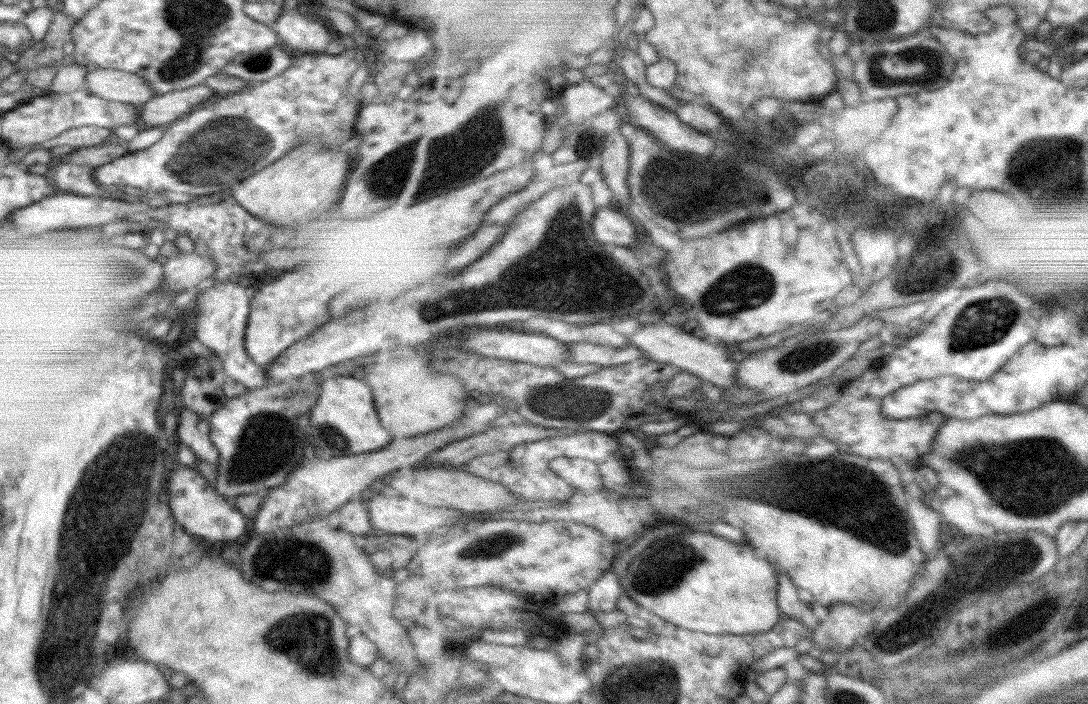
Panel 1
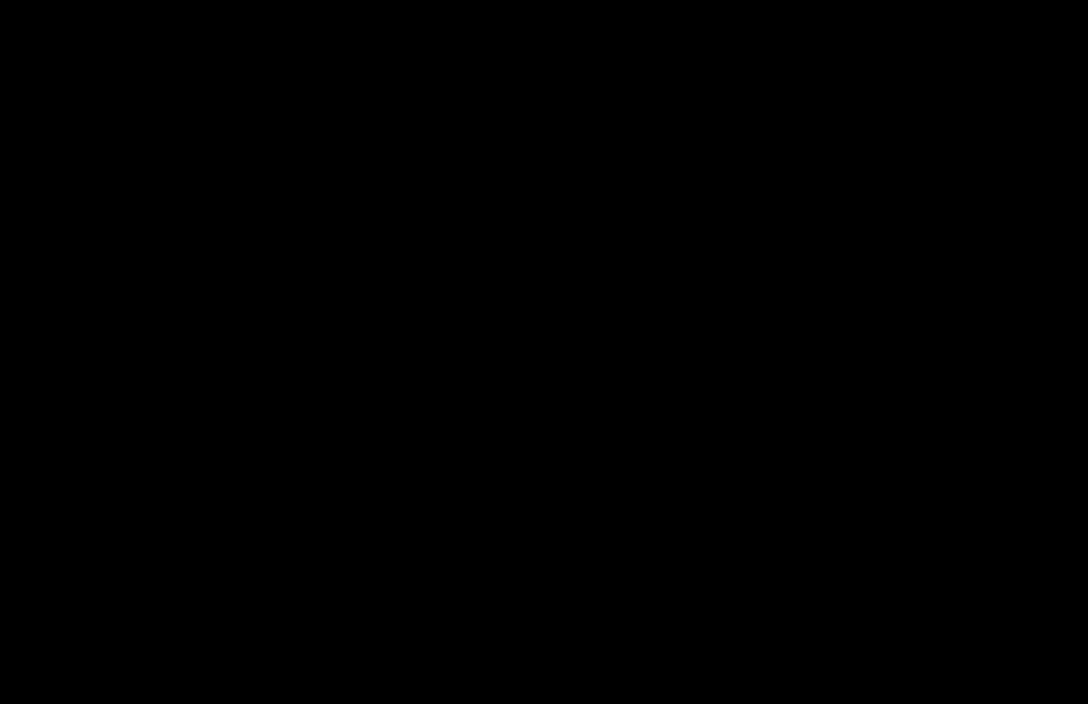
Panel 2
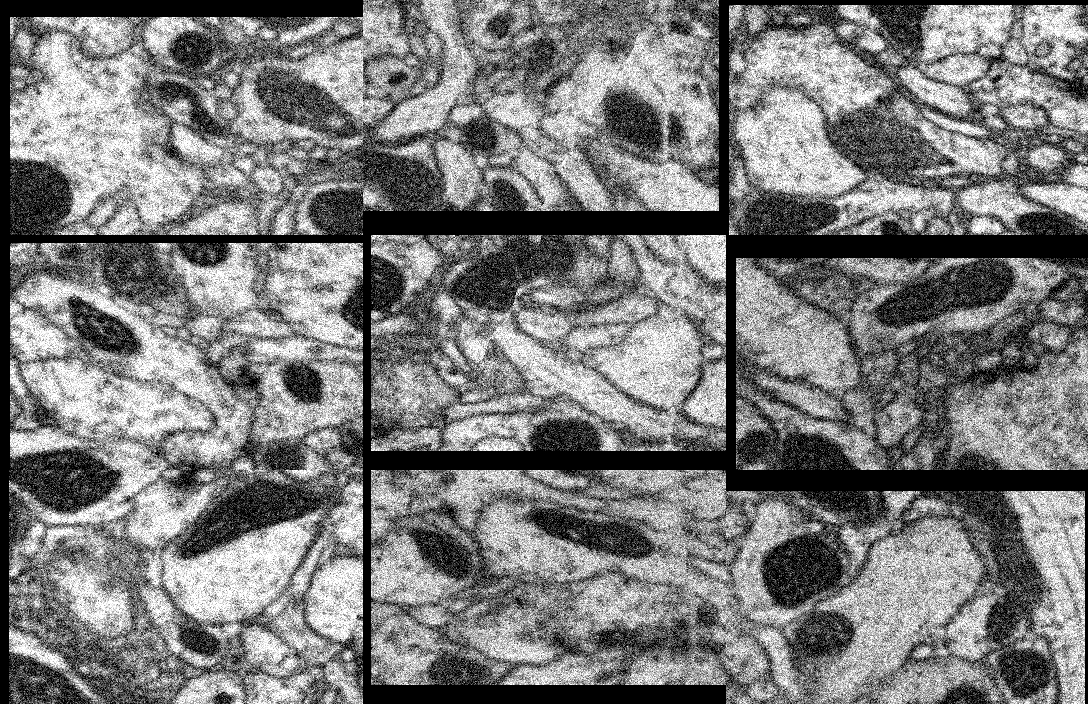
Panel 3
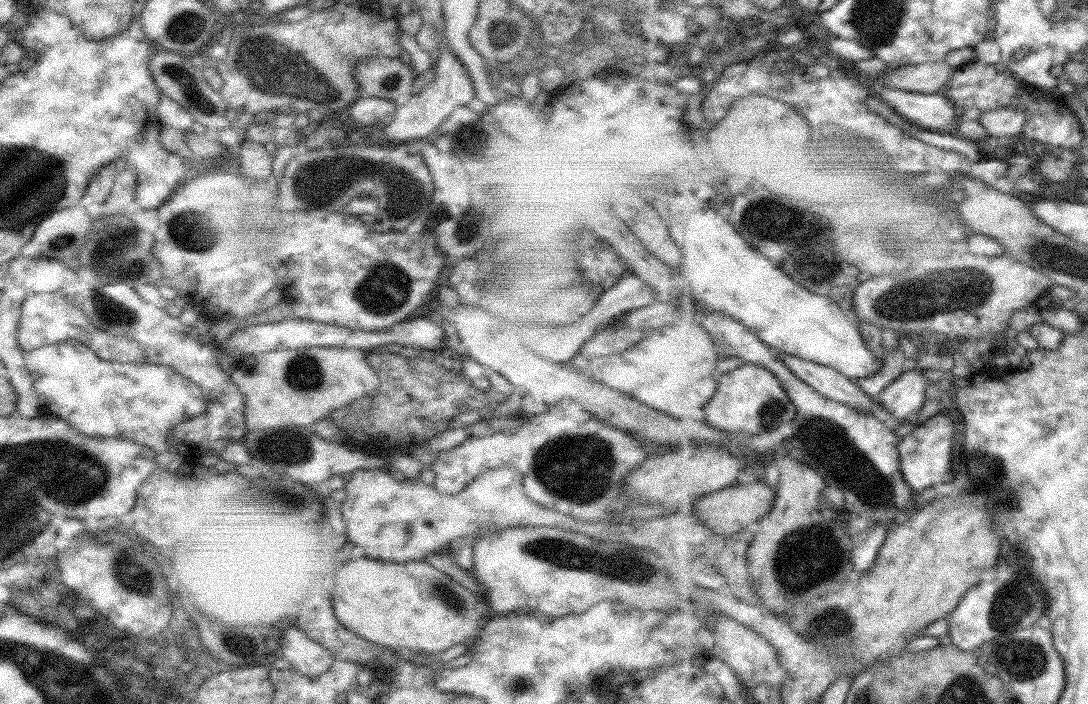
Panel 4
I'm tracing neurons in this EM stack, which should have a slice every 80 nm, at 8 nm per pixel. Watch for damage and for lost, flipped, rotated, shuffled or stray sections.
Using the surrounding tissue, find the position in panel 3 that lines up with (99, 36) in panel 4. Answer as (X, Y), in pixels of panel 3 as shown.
(103, 52)

